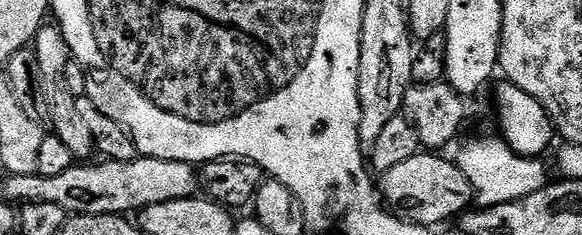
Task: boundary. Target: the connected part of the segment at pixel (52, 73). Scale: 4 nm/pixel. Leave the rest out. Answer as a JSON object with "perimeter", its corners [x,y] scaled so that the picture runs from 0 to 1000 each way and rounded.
{"perimeter":[[[79,98],[64,136],[64,170],[53,196],[67,251],[67,302],[62,323],[67,332],[67,396],[77,409],[77,464],[84,477],[84,515],[91,528],[89,579],[108,591],[115,643],[122,643],[127,677],[153,677],[163,638],[163,604],[156,574],[156,540],[143,511],[139,447],[134,417],[115,387],[112,349],[112,294],[122,272],[122,230],[115,200],[115,166],[105,145],[96,102]]]}

